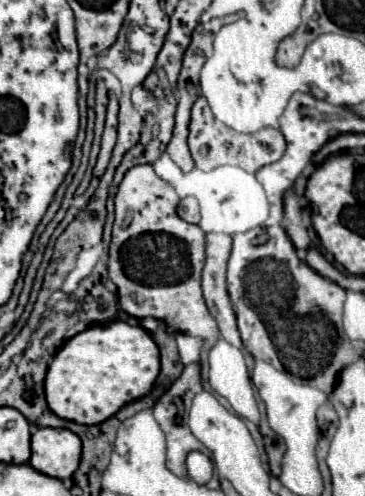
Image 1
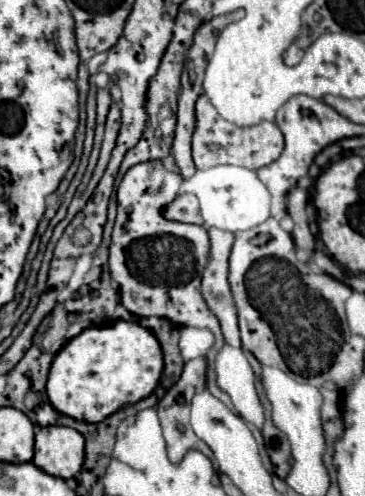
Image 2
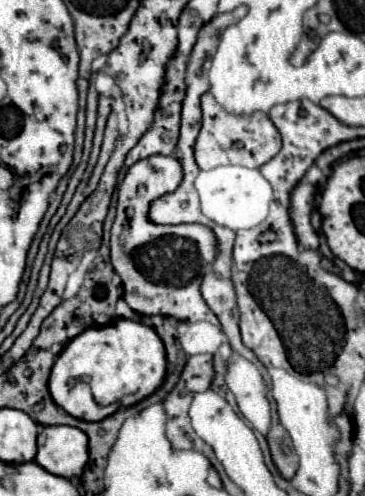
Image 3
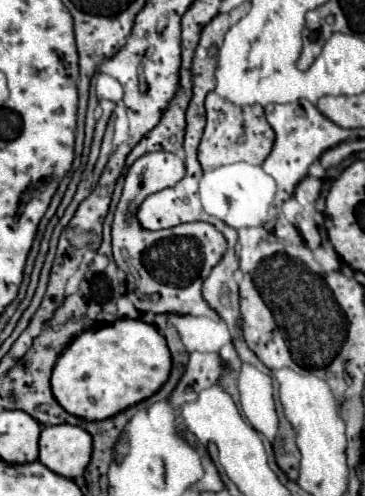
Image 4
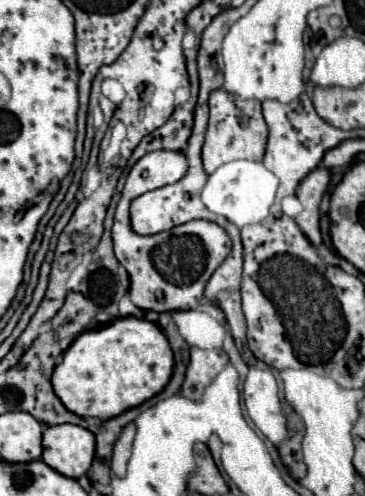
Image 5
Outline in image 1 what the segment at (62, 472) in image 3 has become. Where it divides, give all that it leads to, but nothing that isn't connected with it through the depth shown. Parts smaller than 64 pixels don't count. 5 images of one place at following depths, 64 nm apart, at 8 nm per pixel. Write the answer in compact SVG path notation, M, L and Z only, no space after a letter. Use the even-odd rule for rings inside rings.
M36 428L30 464L52 478L72 478L82 458L80 438L66 428Z

